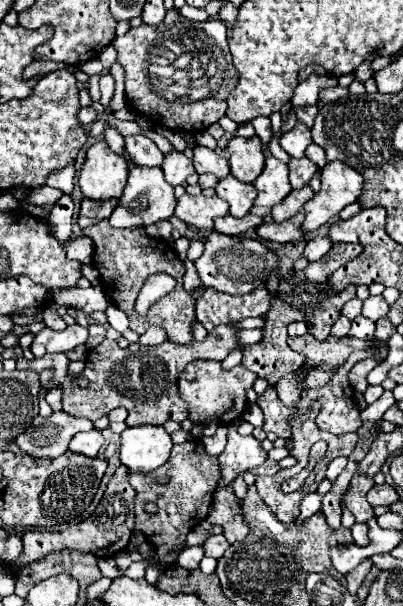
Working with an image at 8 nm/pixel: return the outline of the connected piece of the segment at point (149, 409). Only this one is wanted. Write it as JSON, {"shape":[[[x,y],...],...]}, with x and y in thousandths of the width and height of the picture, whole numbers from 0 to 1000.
{"shape":[[[566,535],[541,538],[531,548],[511,554],[501,564],[471,564],[471,568],[437,568],[437,564],[402,564],[392,571],[352,571],[352,568],[323,568],[318,574],[298,574],[293,564],[258,561],[238,574],[228,574],[213,587],[213,607],[208,620],[218,624],[218,637],[199,640],[179,634],[174,620],[164,617],[164,587],[159,584],[129,584],[104,587],[84,594],[45,591],[40,601],[50,611],[134,611],[119,634],[109,634],[109,644],[149,640],[154,644],[154,677],[218,693],[243,693],[248,686],[263,686],[283,673],[313,673],[318,677],[318,703],[347,703],[347,700],[382,700],[402,703],[412,693],[452,696],[467,690],[467,673],[447,660],[442,650],[442,620],[462,607],[462,601],[481,594],[556,594],[571,578],[591,571],[586,564],[586,545],[576,545]]]}

